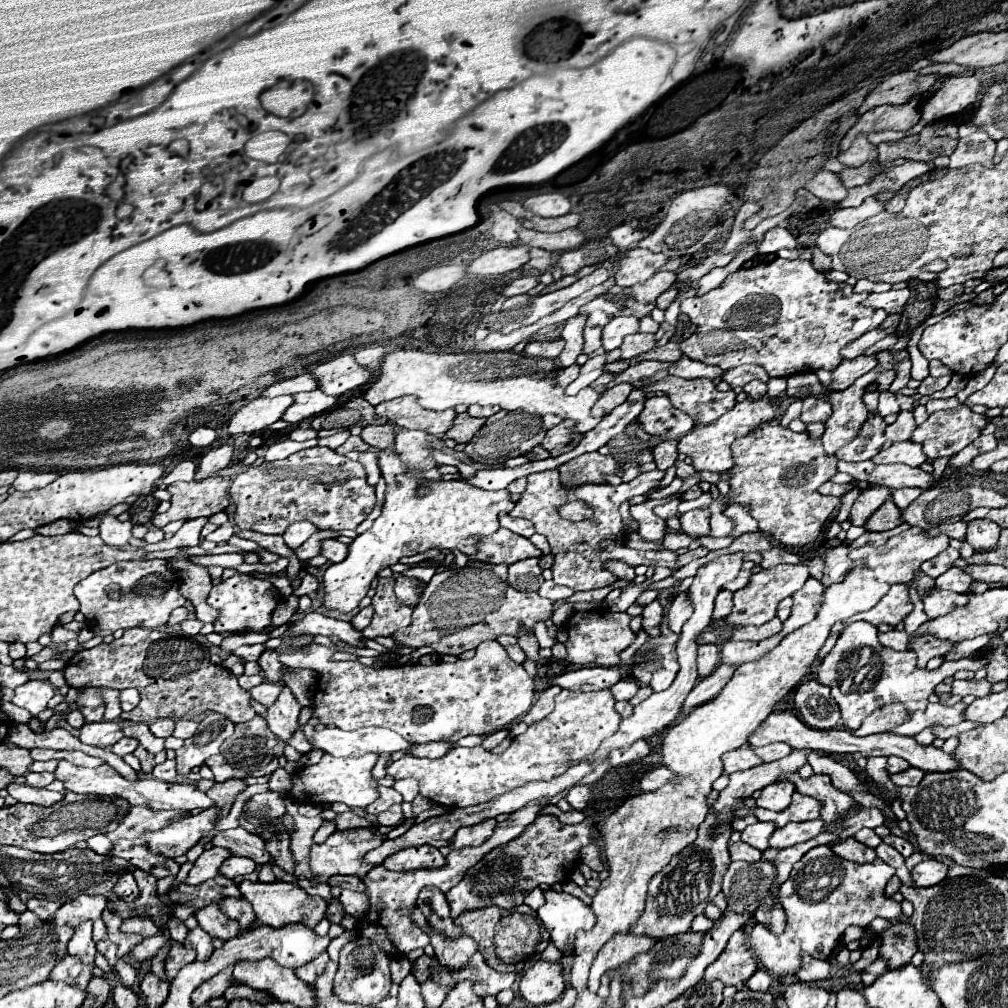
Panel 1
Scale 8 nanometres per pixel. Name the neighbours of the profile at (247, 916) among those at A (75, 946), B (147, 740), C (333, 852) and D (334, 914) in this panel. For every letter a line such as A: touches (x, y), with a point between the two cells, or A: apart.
A: apart
B: apart
C: apart
D: apart

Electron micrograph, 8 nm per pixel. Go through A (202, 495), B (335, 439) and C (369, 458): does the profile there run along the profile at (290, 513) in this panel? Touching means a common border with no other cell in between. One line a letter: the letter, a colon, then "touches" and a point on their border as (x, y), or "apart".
A: touches (228, 491)
B: touches (327, 446)
C: touches (365, 472)

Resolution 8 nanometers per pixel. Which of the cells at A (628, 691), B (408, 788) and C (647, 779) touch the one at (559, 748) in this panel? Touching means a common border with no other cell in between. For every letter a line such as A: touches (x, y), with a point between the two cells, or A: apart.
A: touches (611, 695)
B: touches (413, 778)
C: apart

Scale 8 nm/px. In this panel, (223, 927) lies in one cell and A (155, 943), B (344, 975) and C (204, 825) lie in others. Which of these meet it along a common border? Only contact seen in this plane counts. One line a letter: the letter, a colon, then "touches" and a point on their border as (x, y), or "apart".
A: apart
B: apart
C: apart

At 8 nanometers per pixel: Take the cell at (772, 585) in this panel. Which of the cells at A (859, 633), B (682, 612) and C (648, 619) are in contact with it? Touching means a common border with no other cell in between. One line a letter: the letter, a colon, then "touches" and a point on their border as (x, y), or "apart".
A: apart
B: apart
C: apart

